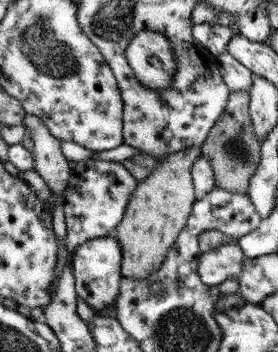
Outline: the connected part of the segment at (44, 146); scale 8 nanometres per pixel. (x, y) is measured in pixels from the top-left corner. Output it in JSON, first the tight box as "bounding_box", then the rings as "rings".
{"bounding_box":[22,114,72,198],"rings":[[[24,114],[22,124],[34,141],[34,169],[44,179],[48,189],[58,198],[65,196],[72,170],[69,160],[61,151],[61,141],[49,130],[46,124],[34,114]]]}

